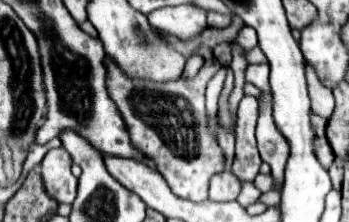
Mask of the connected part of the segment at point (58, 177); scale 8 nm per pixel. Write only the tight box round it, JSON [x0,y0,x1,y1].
[40,148,78,204]

